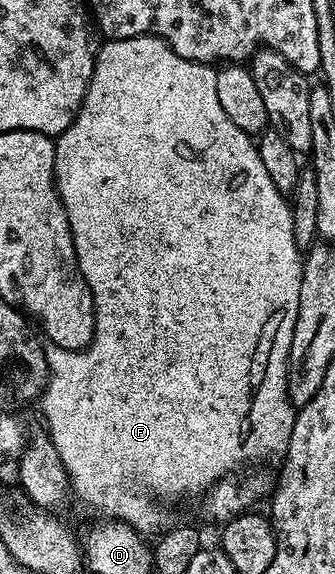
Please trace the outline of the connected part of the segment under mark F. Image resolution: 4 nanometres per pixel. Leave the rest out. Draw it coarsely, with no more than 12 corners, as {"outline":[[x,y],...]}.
{"outline":[[99,44],[70,491],[159,532],[283,452],[302,248],[217,68]]}

